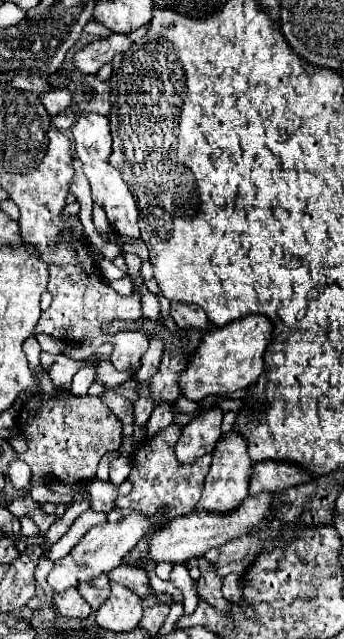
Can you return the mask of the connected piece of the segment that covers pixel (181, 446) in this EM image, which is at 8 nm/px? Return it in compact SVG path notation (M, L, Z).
M210 407L184 425L176 443L176 457L180 463L190 463L204 453L212 453L216 441L222 435L222 415L224 411L220 407Z

